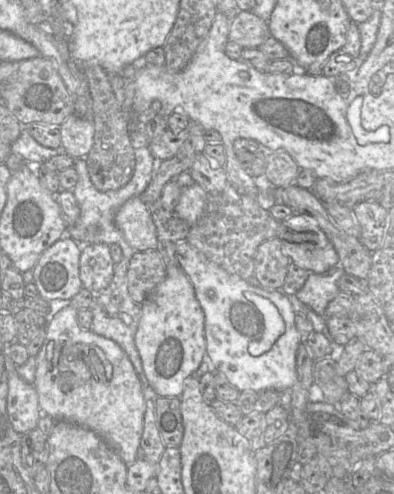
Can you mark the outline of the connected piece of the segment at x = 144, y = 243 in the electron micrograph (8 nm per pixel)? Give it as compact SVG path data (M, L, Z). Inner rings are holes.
M133 197L115 214L116 226L135 251L157 249L157 230L150 210L141 197Z

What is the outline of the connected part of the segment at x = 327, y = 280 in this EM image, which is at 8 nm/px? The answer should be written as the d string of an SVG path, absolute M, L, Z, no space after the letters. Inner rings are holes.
M341 265L334 266L326 273L310 272L295 296L314 312L325 315L329 302L340 292L338 280L344 273Z

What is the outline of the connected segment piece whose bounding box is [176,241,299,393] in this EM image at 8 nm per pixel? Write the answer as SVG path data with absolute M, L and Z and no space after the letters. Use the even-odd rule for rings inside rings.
M187 241L177 246L176 257L180 268L191 281L195 296L204 313L206 355L213 368L221 372L240 392L276 390L285 393L289 391L297 377L296 354L299 332L295 325L295 311L287 295L282 291L267 291L260 286L250 285L247 280L228 273L206 259Z

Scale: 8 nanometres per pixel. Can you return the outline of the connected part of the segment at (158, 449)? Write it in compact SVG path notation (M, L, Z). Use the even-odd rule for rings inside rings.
M146 399L143 433L139 444L139 458L157 464L165 450L155 422L155 399Z

